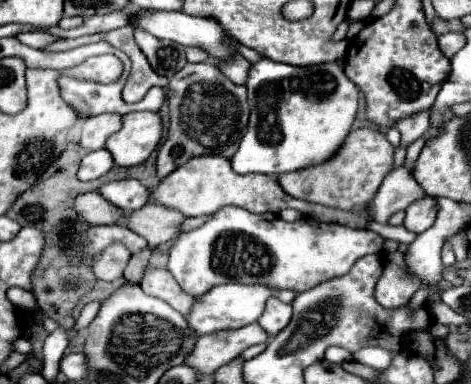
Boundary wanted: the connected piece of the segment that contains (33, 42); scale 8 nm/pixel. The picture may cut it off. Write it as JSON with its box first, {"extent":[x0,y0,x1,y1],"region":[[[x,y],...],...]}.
{"extent":[16,32,58,48],"region":[[[30,32],[30,34],[18,34],[16,36],[22,44],[28,44],[32,48],[44,48],[46,44],[58,40],[56,36],[50,36],[50,34],[44,34],[44,32]]]}

